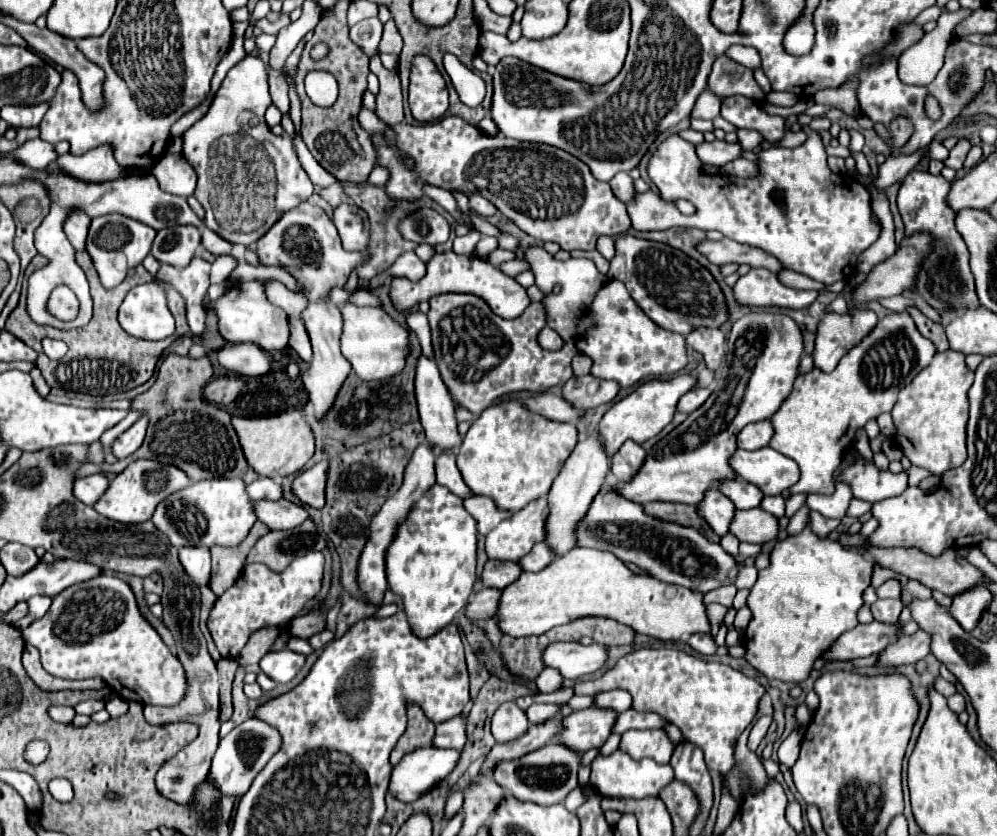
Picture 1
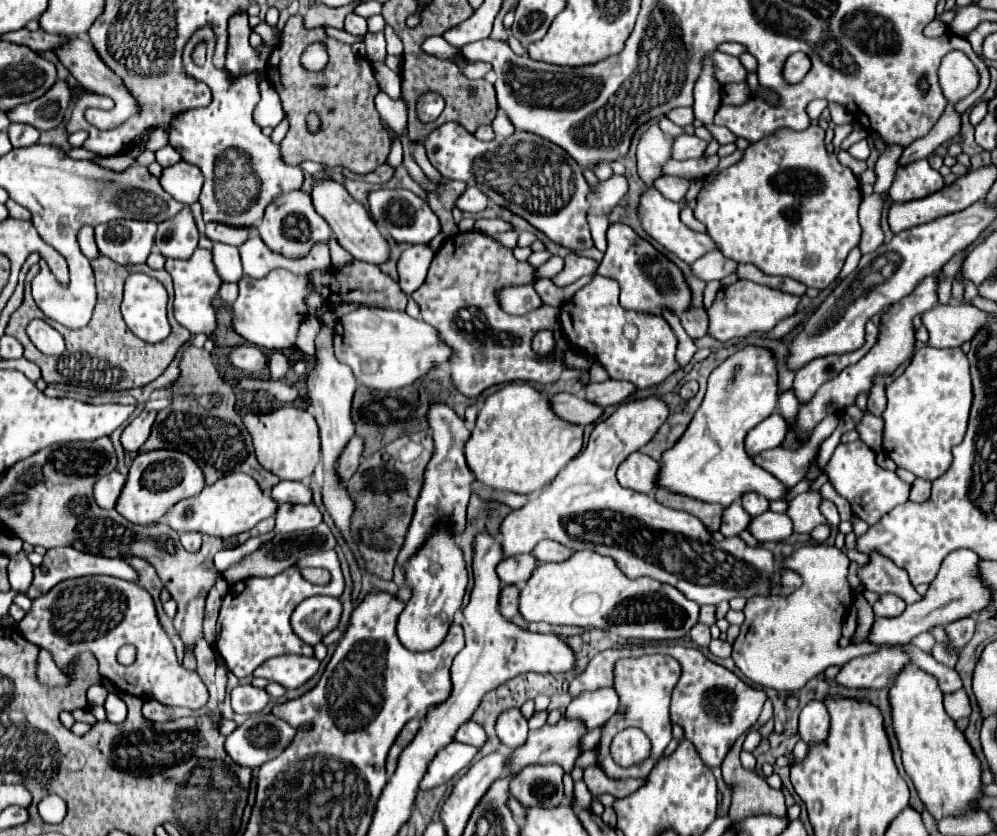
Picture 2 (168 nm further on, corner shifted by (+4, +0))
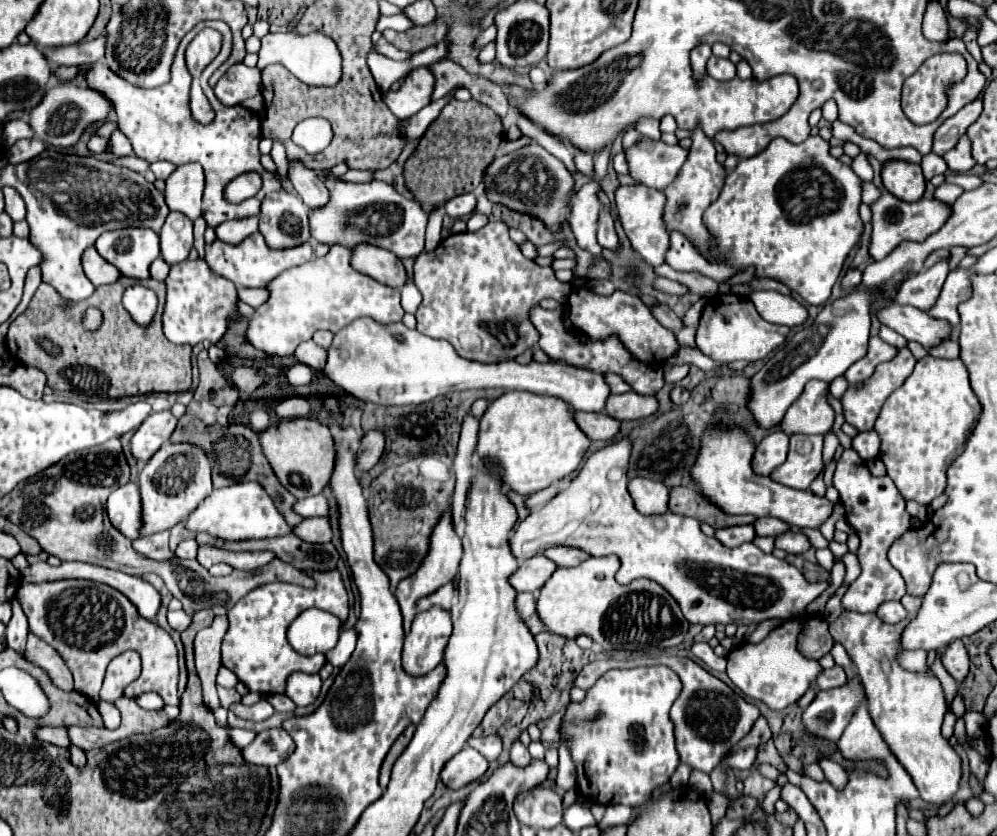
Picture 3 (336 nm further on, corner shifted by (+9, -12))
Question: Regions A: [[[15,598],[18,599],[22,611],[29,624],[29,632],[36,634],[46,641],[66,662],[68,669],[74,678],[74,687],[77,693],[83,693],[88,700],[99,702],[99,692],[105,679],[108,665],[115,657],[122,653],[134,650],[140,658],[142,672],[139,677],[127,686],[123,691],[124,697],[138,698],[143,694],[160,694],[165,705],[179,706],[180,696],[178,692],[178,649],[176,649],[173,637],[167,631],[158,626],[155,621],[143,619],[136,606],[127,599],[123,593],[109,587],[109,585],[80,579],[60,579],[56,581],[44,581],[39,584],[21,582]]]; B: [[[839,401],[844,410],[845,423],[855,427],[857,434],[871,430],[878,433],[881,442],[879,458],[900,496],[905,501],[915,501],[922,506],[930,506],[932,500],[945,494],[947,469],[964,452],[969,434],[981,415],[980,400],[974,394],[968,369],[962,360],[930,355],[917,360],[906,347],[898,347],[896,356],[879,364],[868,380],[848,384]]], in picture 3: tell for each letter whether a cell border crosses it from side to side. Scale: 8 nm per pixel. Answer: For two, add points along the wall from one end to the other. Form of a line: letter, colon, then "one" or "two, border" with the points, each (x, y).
A: one
B: two, border (917, 360), (912, 371), (902, 384), (881, 405), (874, 421), (873, 429)

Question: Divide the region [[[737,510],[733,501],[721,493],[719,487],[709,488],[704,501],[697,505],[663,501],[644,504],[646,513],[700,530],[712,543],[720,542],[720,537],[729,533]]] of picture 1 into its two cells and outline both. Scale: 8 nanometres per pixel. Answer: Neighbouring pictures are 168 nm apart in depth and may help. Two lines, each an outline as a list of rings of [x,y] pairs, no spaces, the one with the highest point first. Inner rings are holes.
[[[719,487],[709,488],[704,501],[697,504],[697,510],[700,510],[701,516],[705,518],[712,530],[724,537],[729,533],[729,528],[736,518],[736,505],[733,501],[721,493]]]
[[[655,501],[644,504],[644,511],[665,521],[676,522],[700,530],[700,533],[704,534],[705,538],[712,543],[720,542],[720,535],[717,535],[712,530],[712,526],[705,522],[705,518],[701,516],[696,505]]]

